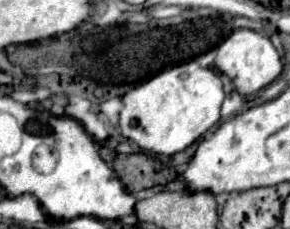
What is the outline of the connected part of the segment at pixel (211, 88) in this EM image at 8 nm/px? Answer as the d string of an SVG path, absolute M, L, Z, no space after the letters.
M195 60L169 68L151 80L129 90L123 100L119 118L121 134L139 148L155 154L177 154L197 142L215 122L225 98L223 82L211 68L201 68Z

